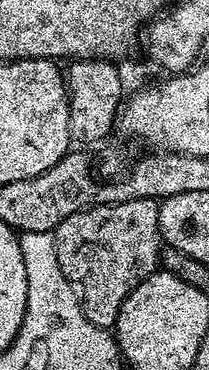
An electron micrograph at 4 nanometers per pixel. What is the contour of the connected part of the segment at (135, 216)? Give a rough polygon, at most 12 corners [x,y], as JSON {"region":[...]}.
{"region":[[159,202],[91,206],[53,233],[87,319],[114,327],[161,266]]}

